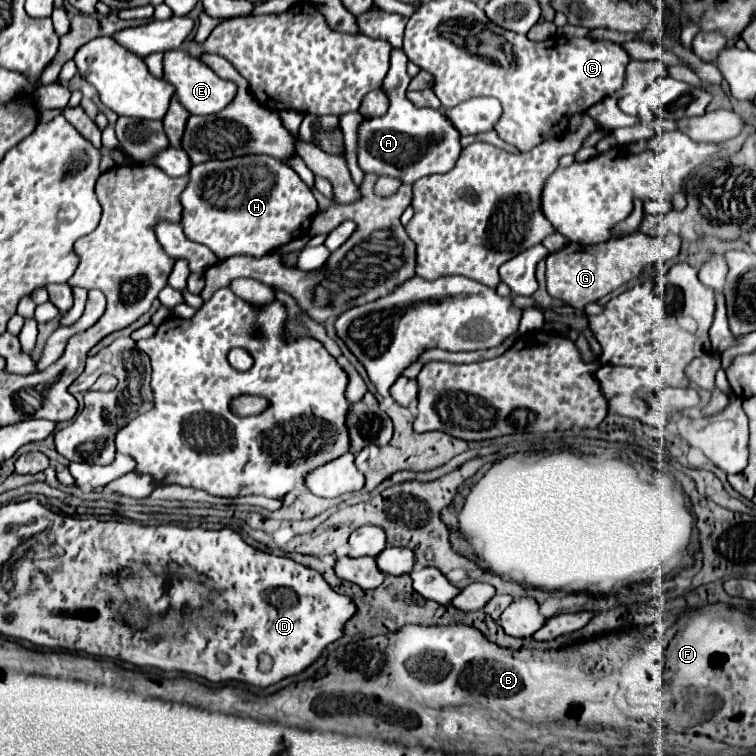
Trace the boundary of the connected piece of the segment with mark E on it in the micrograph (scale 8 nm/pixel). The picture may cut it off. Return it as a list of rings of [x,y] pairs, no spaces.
[[[166,52],[164,54],[164,80],[176,88],[180,104],[194,116],[208,116],[224,110],[236,98],[236,84],[218,78],[202,60],[188,56],[188,52]]]

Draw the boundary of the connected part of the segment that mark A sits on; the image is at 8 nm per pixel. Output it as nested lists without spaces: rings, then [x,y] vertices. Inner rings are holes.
[[[392,50],[390,70],[384,80],[384,92],[388,94],[390,108],[380,118],[362,120],[358,126],[358,166],[364,174],[398,178],[402,184],[414,184],[418,178],[428,174],[442,174],[454,168],[460,156],[460,134],[440,110],[416,108],[406,98],[410,76],[406,72],[406,54]]]

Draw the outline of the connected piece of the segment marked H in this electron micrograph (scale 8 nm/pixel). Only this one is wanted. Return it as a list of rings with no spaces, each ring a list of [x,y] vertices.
[[[242,156],[232,160],[210,160],[204,164],[194,164],[190,168],[190,184],[182,192],[182,228],[186,238],[208,246],[220,260],[234,254],[264,256],[276,250],[280,244],[302,238],[314,220],[318,210],[314,194],[300,180],[300,176],[284,162],[272,160],[272,156]]]

